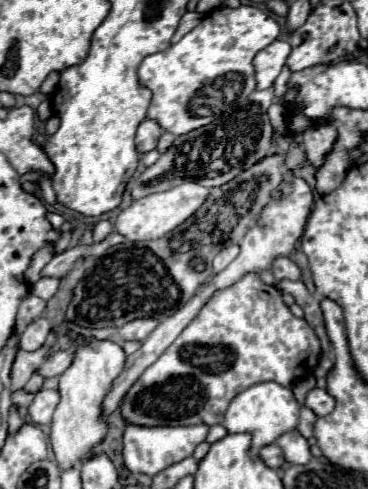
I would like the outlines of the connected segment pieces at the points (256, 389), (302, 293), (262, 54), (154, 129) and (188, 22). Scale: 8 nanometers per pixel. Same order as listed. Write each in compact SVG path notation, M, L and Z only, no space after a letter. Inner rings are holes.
M262 382L262 384L250 386L248 390L238 394L230 402L230 406L224 414L222 426L228 432L250 432L252 446L262 448L262 446L274 444L282 434L294 430L298 426L298 418L300 418L300 404L296 402L292 390L284 388L276 382Z
M282 280L278 284L278 288L282 292L288 292L288 294L294 296L296 304L302 306L302 310L304 310L304 320L314 328L314 332L318 334L320 342L328 342L326 328L324 328L324 316L322 316L322 308L320 308L320 300L314 294L310 294L300 280L296 280L296 282Z
M274 40L270 46L260 50L254 58L254 68L256 68L256 82L258 90L270 88L280 74L282 66L286 64L286 58L290 54L292 46L286 40Z
M146 118L140 126L138 126L138 132L136 132L136 148L140 154L144 152L150 152L156 148L158 144L158 138L162 136L162 126L156 122L156 120L150 120Z
M186 12L182 16L182 20L180 20L180 26L178 26L172 42L178 42L182 36L186 36L190 30L194 30L200 24L200 20L202 20L202 14L200 12Z

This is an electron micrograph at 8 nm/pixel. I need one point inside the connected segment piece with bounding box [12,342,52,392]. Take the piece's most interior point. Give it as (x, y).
(25, 364)

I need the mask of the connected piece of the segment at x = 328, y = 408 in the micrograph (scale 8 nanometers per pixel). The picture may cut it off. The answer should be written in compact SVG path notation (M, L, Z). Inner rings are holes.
M314 388L308 392L304 406L310 408L316 416L326 416L334 410L334 398L330 398L330 394L322 388Z

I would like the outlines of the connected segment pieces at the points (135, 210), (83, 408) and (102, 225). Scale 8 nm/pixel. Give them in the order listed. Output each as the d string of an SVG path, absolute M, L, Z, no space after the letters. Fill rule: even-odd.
M186 182L186 184L170 188L166 192L146 196L138 202L132 202L128 208L124 208L118 214L116 232L120 232L122 236L126 236L132 242L158 240L158 238L166 236L170 230L174 230L178 224L182 224L188 216L192 216L200 208L200 204L206 200L206 194L208 194L206 188L198 186L196 182Z
M92 340L74 346L76 356L72 366L60 376L60 404L54 410L54 422L50 432L52 450L56 462L62 470L74 468L82 462L94 446L98 446L108 436L108 416L104 414L104 398L112 390L112 382L124 370L126 354L110 340Z
M100 220L100 222L94 226L94 230L92 230L92 238L94 238L94 242L104 240L112 230L114 230L114 226L112 226L108 220Z

